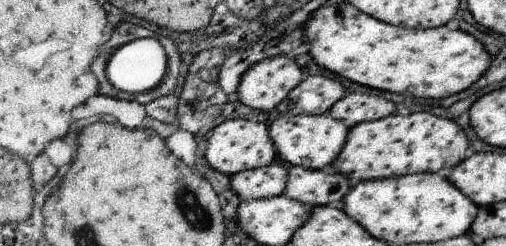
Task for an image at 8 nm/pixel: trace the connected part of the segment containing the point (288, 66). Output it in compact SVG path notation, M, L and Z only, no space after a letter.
M287 56L267 57L242 74L234 97L255 110L271 110L305 79L304 71Z

